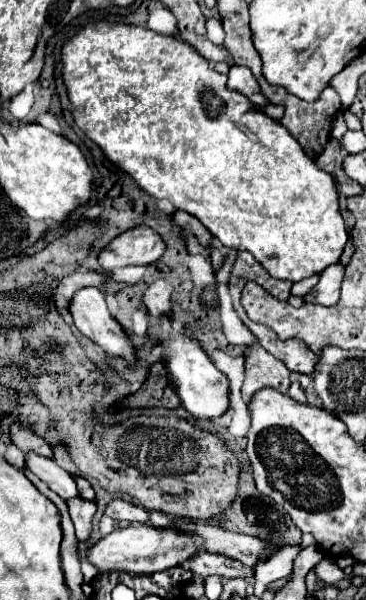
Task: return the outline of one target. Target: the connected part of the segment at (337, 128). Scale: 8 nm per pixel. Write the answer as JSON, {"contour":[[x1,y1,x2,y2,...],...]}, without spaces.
{"contour":[[339,111,339,113,335,115,335,119,333,119,333,125,331,125,331,137,333,137,333,139,341,139,341,137,345,135,345,131,347,131,347,125,345,125,345,121,343,121,343,113]]}

